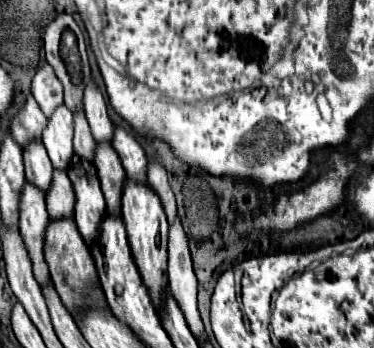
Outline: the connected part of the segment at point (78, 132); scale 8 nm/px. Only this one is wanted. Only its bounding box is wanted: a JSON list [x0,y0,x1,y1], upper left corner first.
[73,110,95,160]

